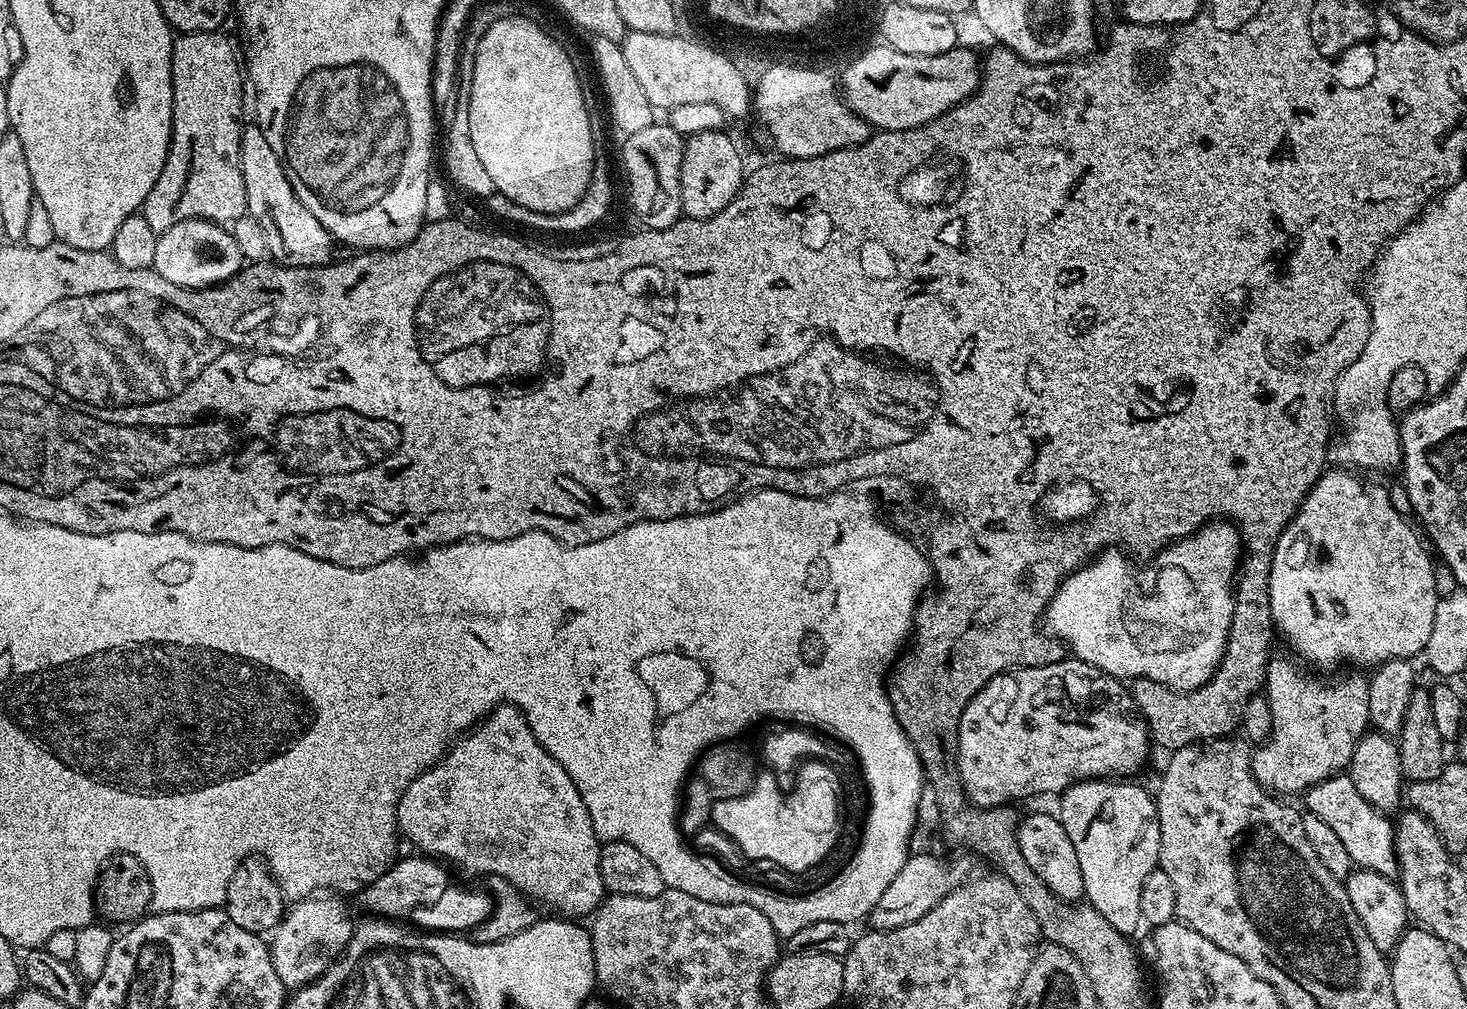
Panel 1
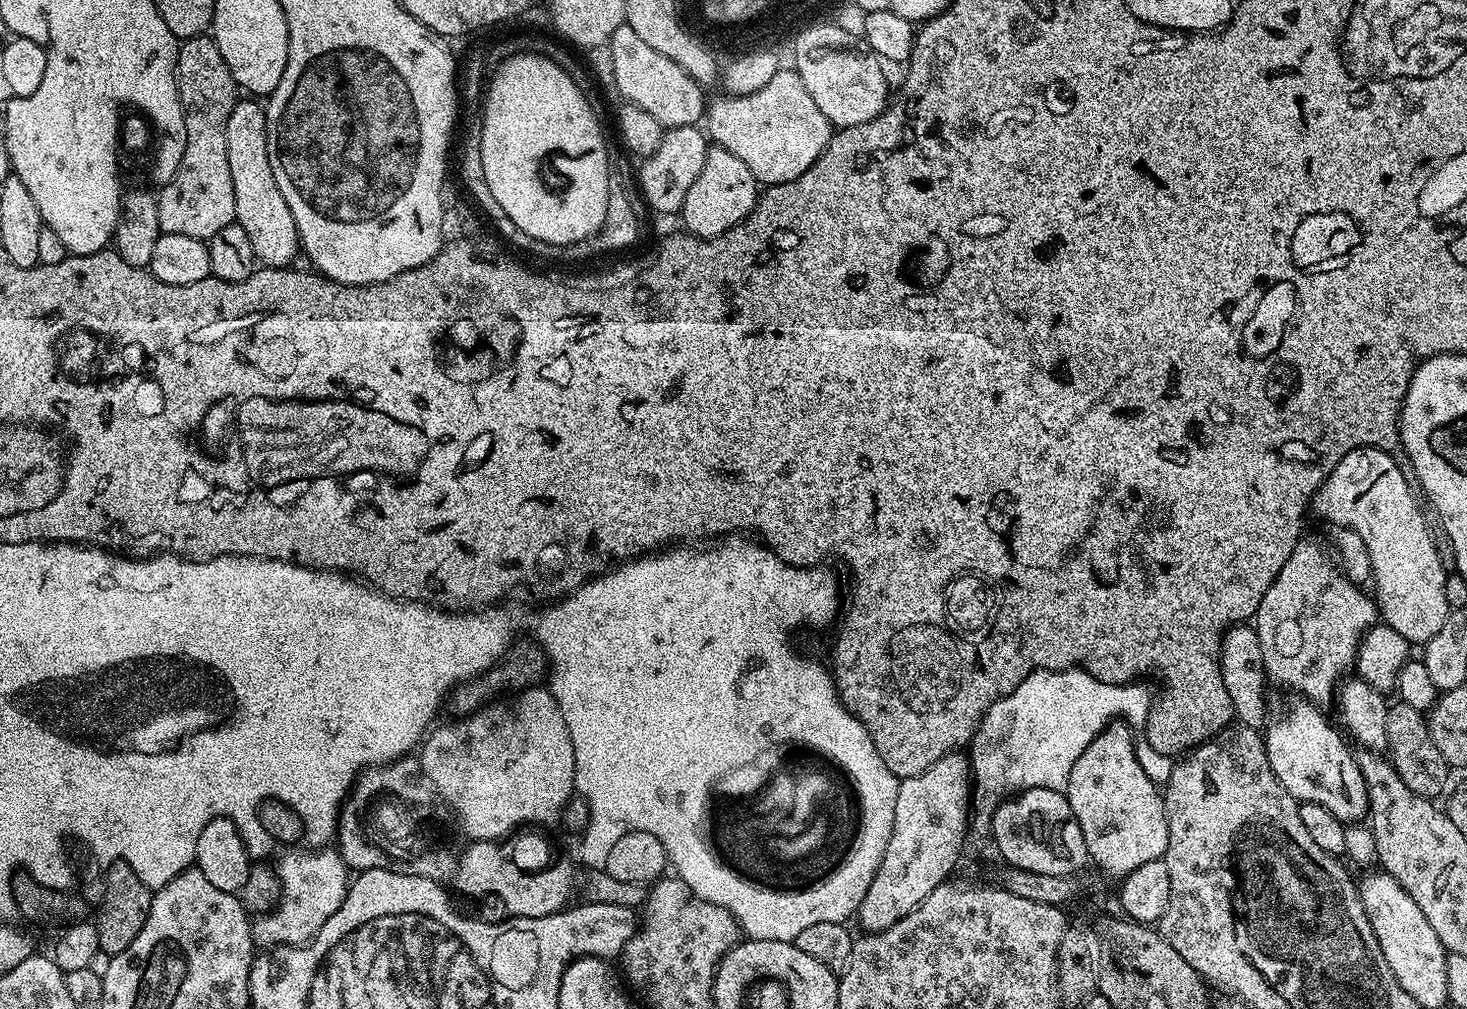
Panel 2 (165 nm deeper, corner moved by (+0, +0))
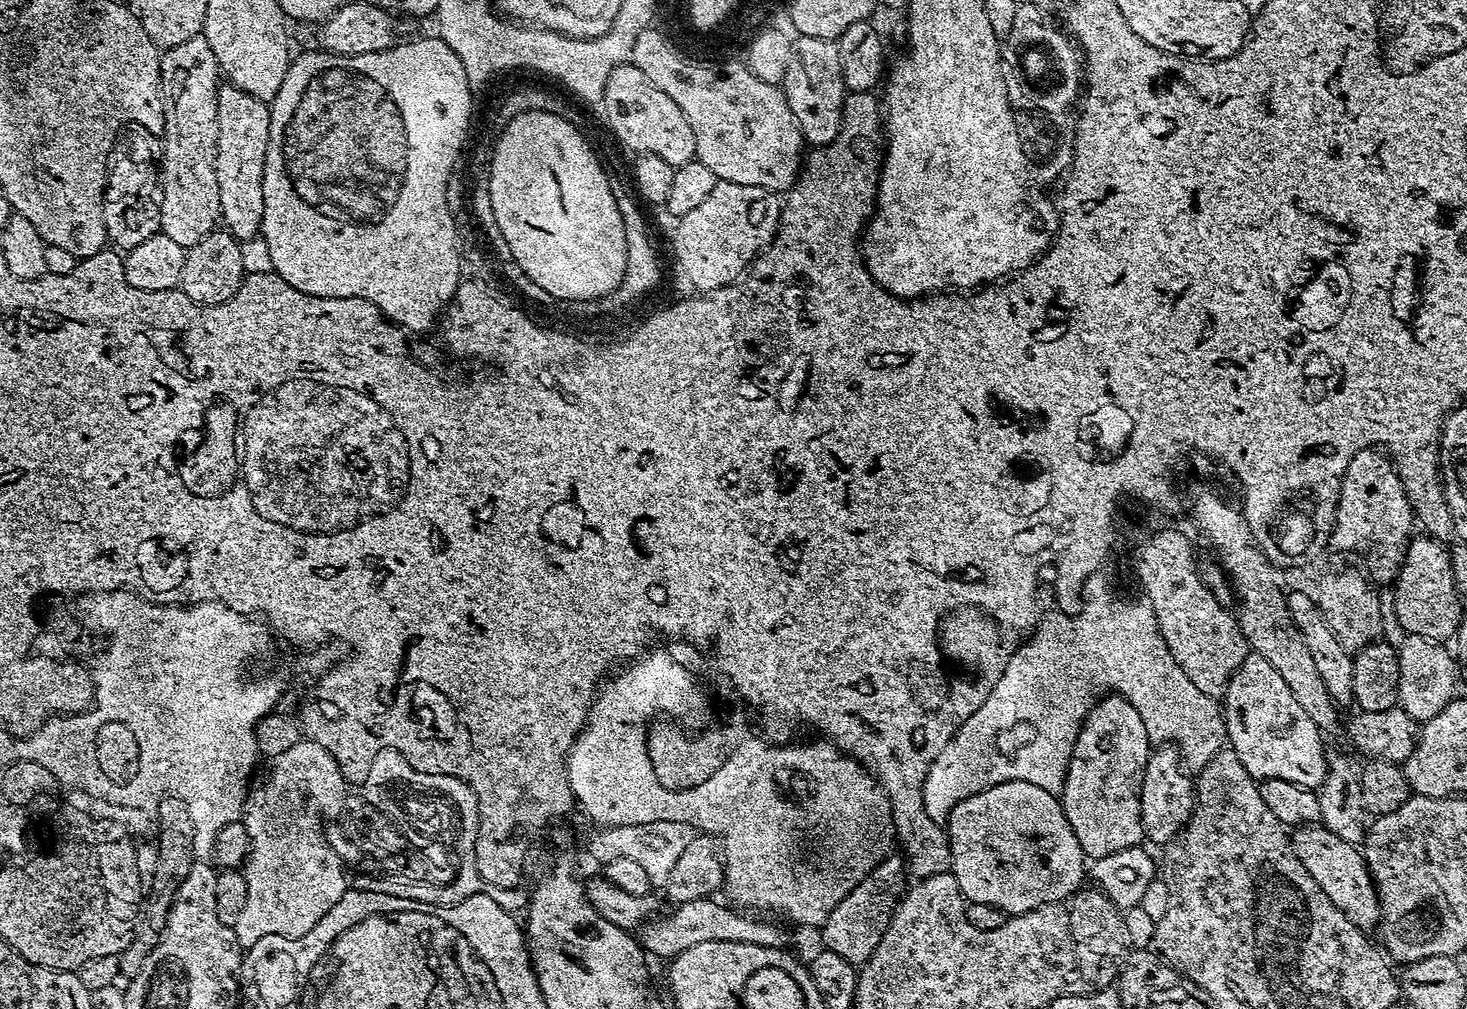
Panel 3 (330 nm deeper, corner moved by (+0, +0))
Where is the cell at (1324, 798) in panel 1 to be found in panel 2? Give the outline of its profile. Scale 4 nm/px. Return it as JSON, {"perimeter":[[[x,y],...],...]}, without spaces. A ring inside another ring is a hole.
{"perimeter":[[[1303,698],[1293,701],[1284,712],[1273,715],[1264,728],[1264,752],[1271,769],[1278,774],[1304,772],[1304,777],[1296,776],[1287,785],[1296,801],[1326,806],[1334,818],[1345,822],[1363,821],[1368,814],[1368,787],[1353,751],[1317,705]]]}

